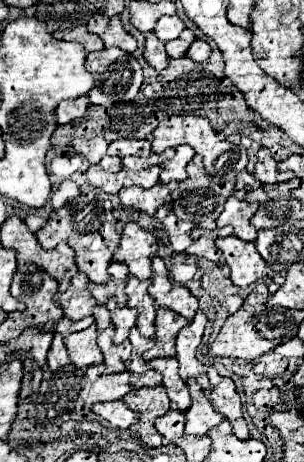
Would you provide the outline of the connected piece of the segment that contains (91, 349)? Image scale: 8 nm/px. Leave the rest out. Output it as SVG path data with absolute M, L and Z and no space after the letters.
M95 324L85 328L83 332L73 332L65 338L65 346L69 350L71 362L77 368L87 368L103 362L103 354L97 346L97 330Z

